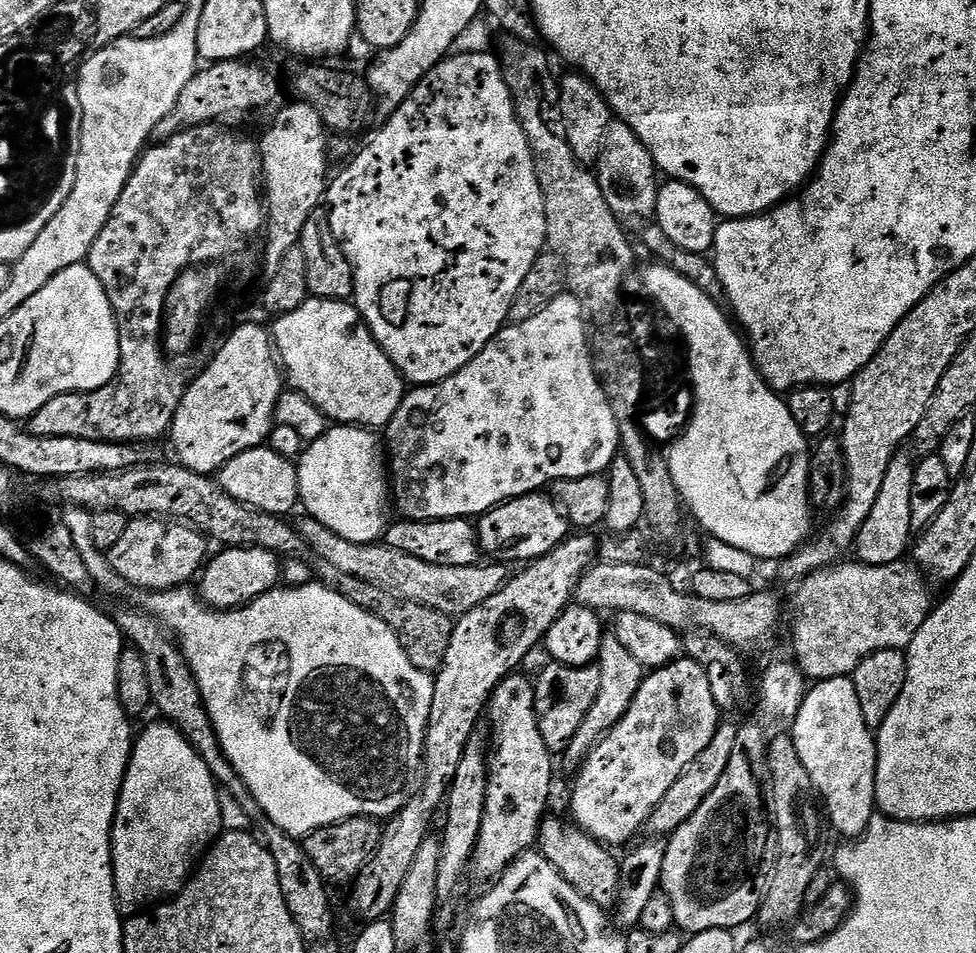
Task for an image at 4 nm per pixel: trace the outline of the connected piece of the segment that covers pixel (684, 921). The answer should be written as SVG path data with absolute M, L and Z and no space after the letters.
M741 727L738 734L738 742L734 742L734 754L730 754L730 762L726 762L726 774L722 774L722 778L718 778L718 786L714 786L714 790L710 790L706 802L702 802L702 806L698 806L698 810L694 810L694 814L690 814L690 818L686 822L682 822L682 826L678 826L678 830L672 833L667 841L664 850L664 861L662 862L662 872L660 874L660 888L662 889L662 895L668 900L670 909L673 911L674 925L681 933L695 934L705 932L706 930L718 930L719 928L737 930L736 928L750 923L751 920L755 921L759 917L760 903L764 897L765 886L765 881L760 876L760 863L763 862L764 855L767 852L769 855L770 852L770 824L766 819L762 784L761 781L756 781L756 772L752 769L752 755L755 752L763 753L769 740L769 733L764 733L760 728Z

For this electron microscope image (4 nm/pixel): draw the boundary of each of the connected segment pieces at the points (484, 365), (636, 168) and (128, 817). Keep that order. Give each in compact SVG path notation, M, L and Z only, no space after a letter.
M565 294L554 298L542 314L534 314L521 324L508 324L500 333L483 348L462 370L458 370L450 378L437 384L416 386L405 395L398 406L394 418L386 429L386 456L390 461L390 492L394 497L394 508L406 520L458 520L461 518L479 518L484 513L504 504L508 500L516 500L520 496L536 494L543 486L551 485L553 480L569 480L570 478L586 478L607 473L621 451L618 422L611 410L610 402L600 383L600 379L592 365L591 350L588 343L588 330L584 311L578 298Z
M616 118L608 126L608 133L602 146L600 161L594 166L594 175L600 183L602 198L606 198L606 206L616 215L621 222L628 220L651 221L656 215L656 203L660 193L658 169L650 150L626 126L623 120Z
M167 722L159 723L150 725L141 736L139 733L135 737L112 823L112 873L116 879L116 903L124 914L173 899L184 889L223 829L218 804L219 787L206 762L202 762L194 746L186 742L175 726Z

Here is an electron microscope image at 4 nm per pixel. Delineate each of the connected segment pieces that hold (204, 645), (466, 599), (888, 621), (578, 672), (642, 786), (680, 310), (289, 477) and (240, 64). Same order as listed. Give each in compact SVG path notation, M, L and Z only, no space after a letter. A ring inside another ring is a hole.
M313 582L301 588L277 586L265 596L259 596L258 599L245 604L243 608L235 610L213 610L205 605L193 589L192 592L190 589L191 587L185 586L172 588L168 592L147 593L143 597L145 600L142 608L148 615L155 616L173 637L178 638L178 647L184 653L190 670L198 682L204 705L210 714L214 730L218 734L222 750L234 766L234 770L242 778L242 782L250 790L252 797L258 802L258 806L262 806L264 813L283 832L297 838L306 837L314 830L338 824L342 820L395 816L406 802L404 791L407 790L408 779L412 776L412 764L419 765L424 759L426 726L430 722L430 702L434 702L436 682L429 673L418 670L410 664L410 659L403 652L399 637L396 636L394 630L386 622L372 616L365 609L360 609L354 602L348 601L334 589L328 588L323 582ZM265 640L285 640L285 644L288 644L288 652L292 652L291 689L288 692L288 700L284 700L284 716L288 716L288 720L284 720L284 724L275 724L276 732L264 732L264 728L260 728L260 723L254 719L254 714L249 714L244 709L243 696L236 696L236 700L232 700L232 688L240 688L240 668L248 664L248 656L252 656L252 652L260 652L260 648L264 648L264 644L260 642Z
M304 518L298 524L298 531L304 537L310 552L321 560L321 565L335 566L343 573L352 574L355 578L381 587L398 599L425 604L426 607L432 607L451 618L459 618L474 610L474 606L482 606L486 598L498 594L501 586L510 579L510 572L500 562L481 562L470 566L434 566L430 562L422 562L422 558L414 558L410 554L402 554L402 550L389 548L383 542L346 542L346 538L334 534L332 530L322 526L322 522L311 518Z
M837 562L830 568L818 568L816 571L808 575L804 581L801 581L800 588L796 592L796 597L792 600L792 652L795 663L800 665L801 672L809 681L819 682L821 680L829 680L830 678L838 678L839 676L851 677L866 657L874 654L878 650L901 650L907 649L908 643L914 638L914 634L918 634L918 630L922 626L922 622L926 622L929 612L932 611L933 601L928 601L928 588L924 585L925 577L911 563L901 562L899 564L887 564L886 566L870 566L859 562Z
M555 662L549 665L549 668L534 680L536 717L538 730L549 752L560 754L572 741L574 734L578 734L578 726L582 726L582 718L586 718L590 706L594 706L594 698L598 698L598 672L592 666L571 668Z
M677 658L672 663L649 671L644 677L630 710L601 740L592 747L592 752L575 773L576 781L572 784L572 816L575 827L583 828L605 846L624 844L627 840L637 839L636 831L643 829L654 814L654 806L666 798L666 790L678 782L684 769L710 746L716 729L722 723L721 709L716 707L714 694L710 690L710 680L706 670L689 658Z
M652 262L652 265L645 270L644 288L652 296L623 295L620 316L624 316L624 328L628 328L628 344L632 344L632 352L636 352L636 364L640 364L639 400L636 400L631 422L644 442L646 454L654 460L662 460L667 470L672 471L674 486L677 488L683 507L689 513L692 511L693 518L709 532L707 535L711 539L721 540L730 546L738 546L738 550L746 550L746 554L755 556L760 562L783 560L791 552L797 552L801 544L814 532L814 527L812 528L814 509L808 497L809 437L804 436L802 430L798 430L798 422L794 422L785 397L773 390L760 377L760 372L752 360L749 345L742 339L741 333L737 331L733 321L729 319L725 309L717 301L706 298L706 294L702 294L702 290L698 290L694 282L686 282L686 278L682 278L673 268L668 268L659 262Z
M267 446L251 448L226 462L218 473L218 483L230 498L242 502L251 508L257 508L271 516L287 517L300 504L300 479L298 467L293 461L274 454Z
M247 59L243 60L221 60L213 63L211 66L204 66L197 71L194 78L190 78L190 82L186 82L186 90L182 90L182 94L176 103L176 109L162 122L158 122L154 133L157 141L169 140L175 132L179 132L185 128L195 128L198 124L211 124L220 122L223 116L232 116L235 112L248 112L251 108L264 108L276 96L276 80L263 68L260 64L248 64Z

